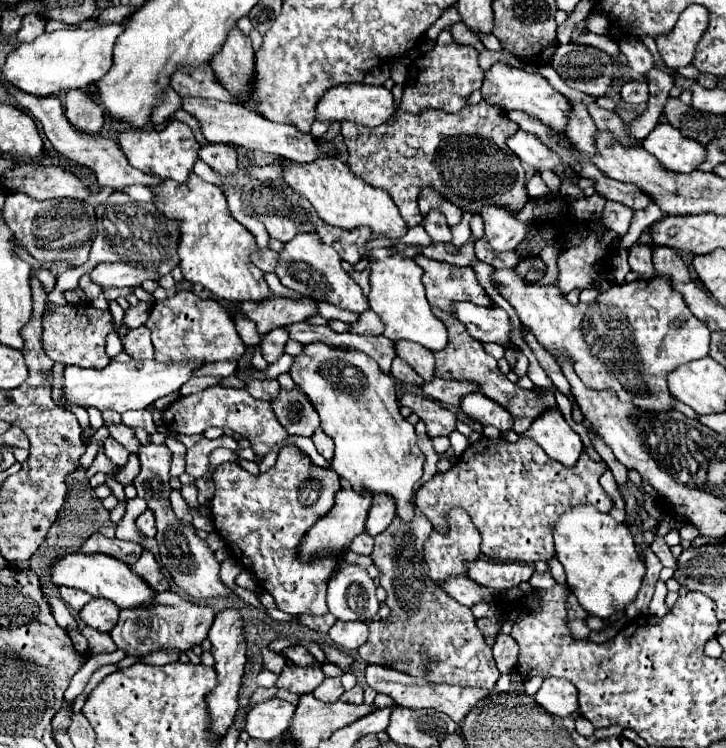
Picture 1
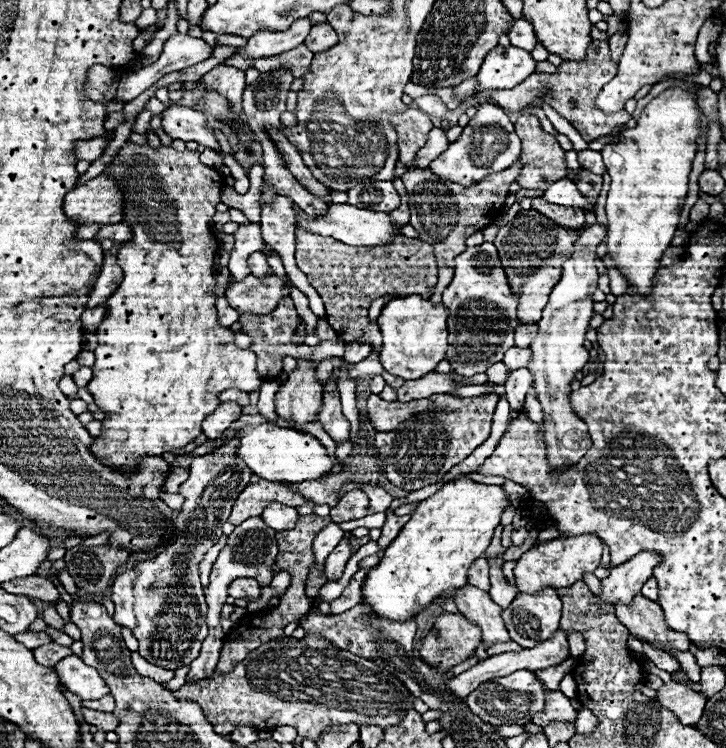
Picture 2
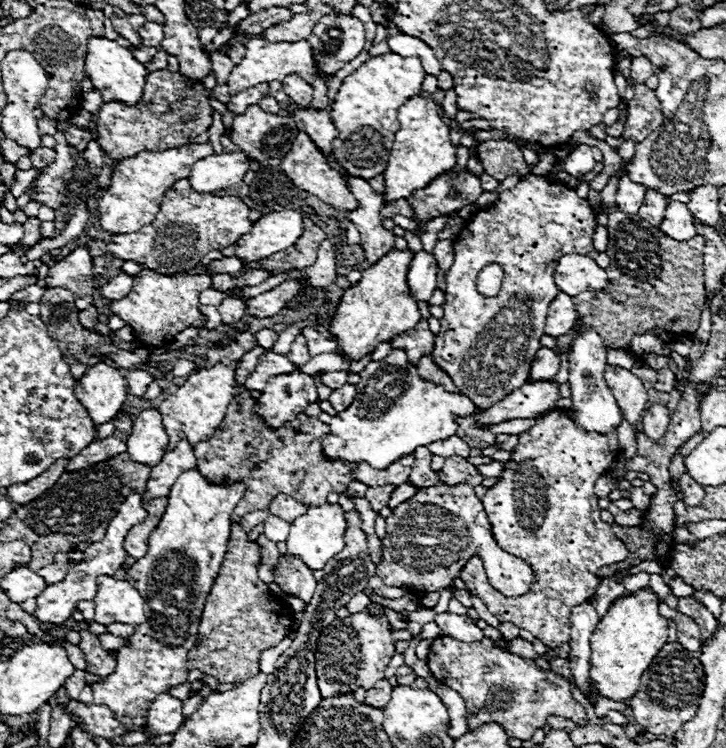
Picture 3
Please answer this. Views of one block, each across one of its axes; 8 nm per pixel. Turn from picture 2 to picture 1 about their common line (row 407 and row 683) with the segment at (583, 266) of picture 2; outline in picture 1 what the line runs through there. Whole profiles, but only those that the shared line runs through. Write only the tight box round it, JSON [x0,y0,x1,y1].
[534,678,578,716]

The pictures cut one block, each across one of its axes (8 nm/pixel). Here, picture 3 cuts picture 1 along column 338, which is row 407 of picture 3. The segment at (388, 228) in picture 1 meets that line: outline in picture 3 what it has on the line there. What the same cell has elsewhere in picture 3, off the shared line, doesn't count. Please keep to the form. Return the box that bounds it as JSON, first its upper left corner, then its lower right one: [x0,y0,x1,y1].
[158,364,244,448]

